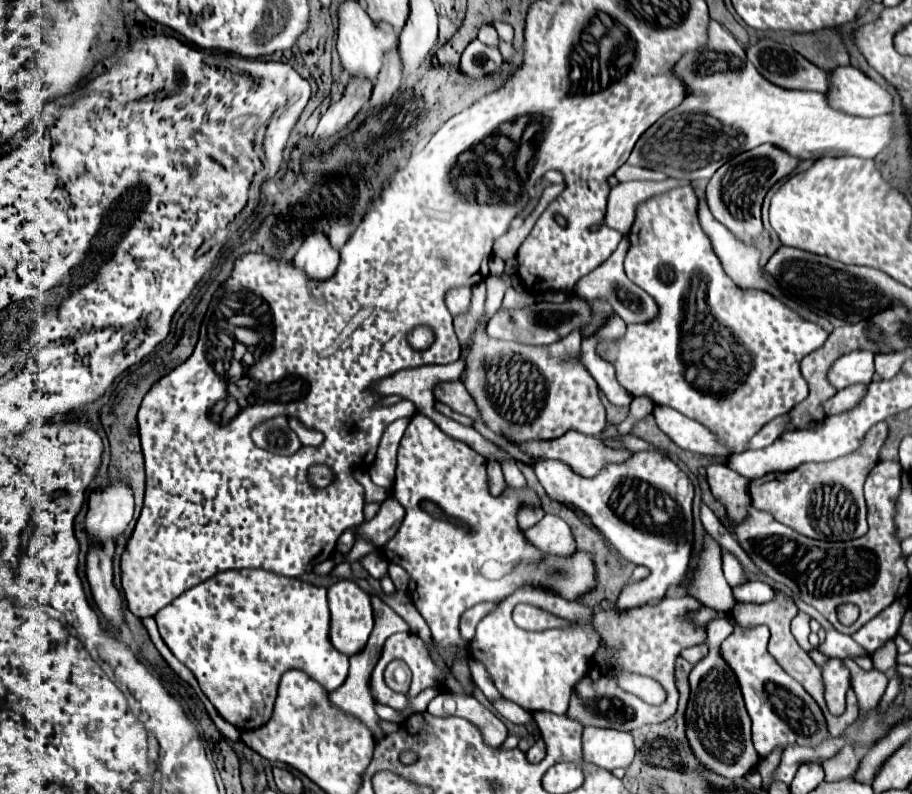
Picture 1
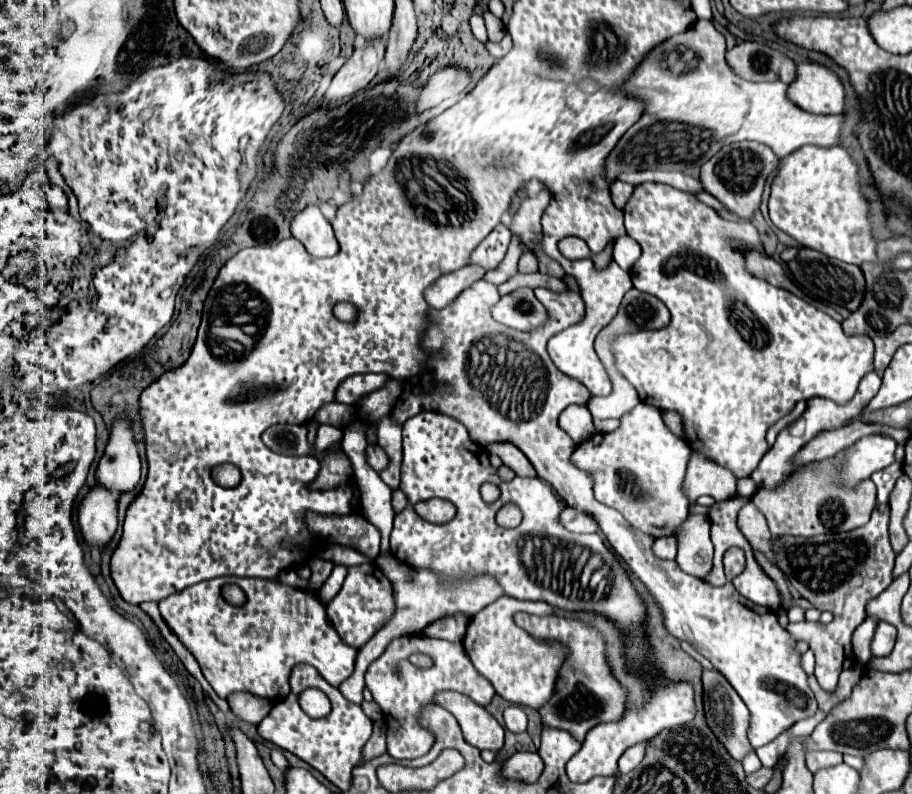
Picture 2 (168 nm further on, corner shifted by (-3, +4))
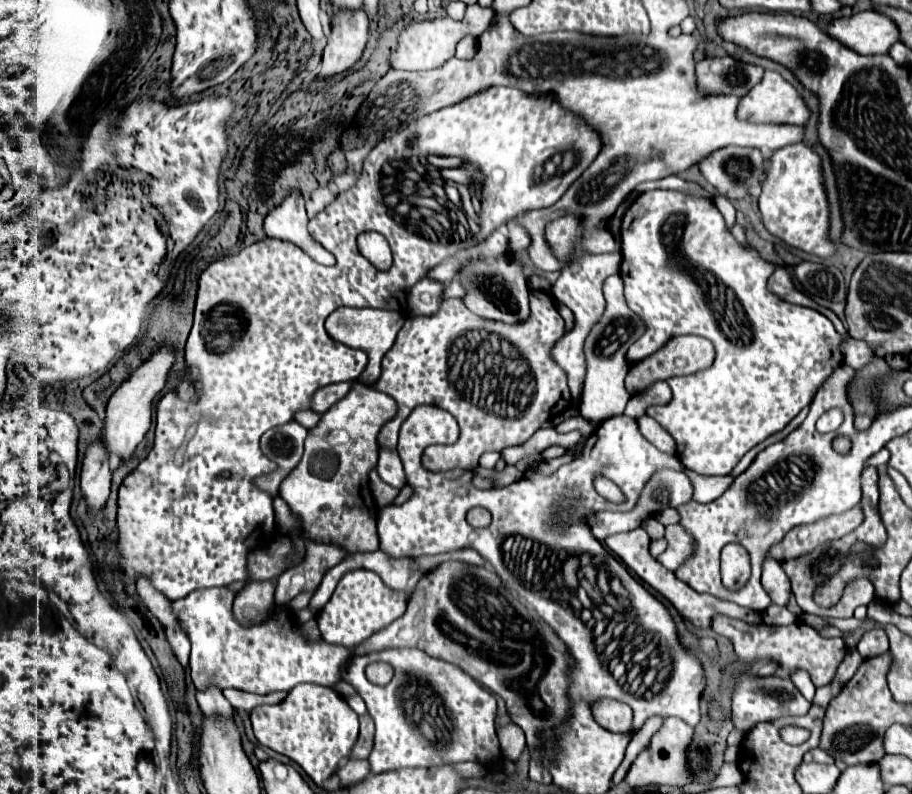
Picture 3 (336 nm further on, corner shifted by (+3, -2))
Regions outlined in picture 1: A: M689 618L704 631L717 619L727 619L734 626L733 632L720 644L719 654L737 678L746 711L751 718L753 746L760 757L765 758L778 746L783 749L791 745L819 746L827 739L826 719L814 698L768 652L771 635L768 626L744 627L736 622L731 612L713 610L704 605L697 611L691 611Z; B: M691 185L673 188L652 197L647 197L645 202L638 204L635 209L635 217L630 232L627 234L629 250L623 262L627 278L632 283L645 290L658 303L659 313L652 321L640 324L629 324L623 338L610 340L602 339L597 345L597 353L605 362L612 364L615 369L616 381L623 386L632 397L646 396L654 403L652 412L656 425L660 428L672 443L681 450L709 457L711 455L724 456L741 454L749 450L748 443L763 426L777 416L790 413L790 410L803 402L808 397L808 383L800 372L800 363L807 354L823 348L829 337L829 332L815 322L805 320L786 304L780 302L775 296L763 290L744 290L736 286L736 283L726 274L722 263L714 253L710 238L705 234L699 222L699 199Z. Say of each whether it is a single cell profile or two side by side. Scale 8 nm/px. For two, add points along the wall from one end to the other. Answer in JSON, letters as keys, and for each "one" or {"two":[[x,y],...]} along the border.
{"A":"one","B":{"two":[[655,405],[667,405],[688,417],[692,417],[704,425],[730,455]]}}

